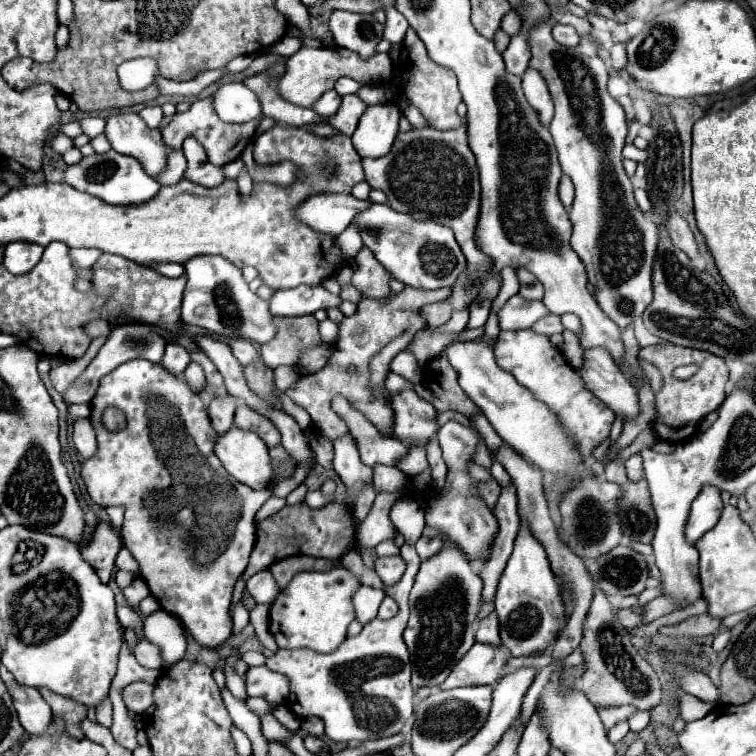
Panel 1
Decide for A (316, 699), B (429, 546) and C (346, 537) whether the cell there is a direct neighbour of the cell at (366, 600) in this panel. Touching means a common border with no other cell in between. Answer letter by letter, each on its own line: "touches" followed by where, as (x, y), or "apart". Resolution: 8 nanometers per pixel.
A: touches (374, 588)
B: apart
C: apart

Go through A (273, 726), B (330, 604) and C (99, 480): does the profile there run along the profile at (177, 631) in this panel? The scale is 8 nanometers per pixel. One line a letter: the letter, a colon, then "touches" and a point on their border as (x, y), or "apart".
A: apart
B: apart
C: touches (177, 617)

